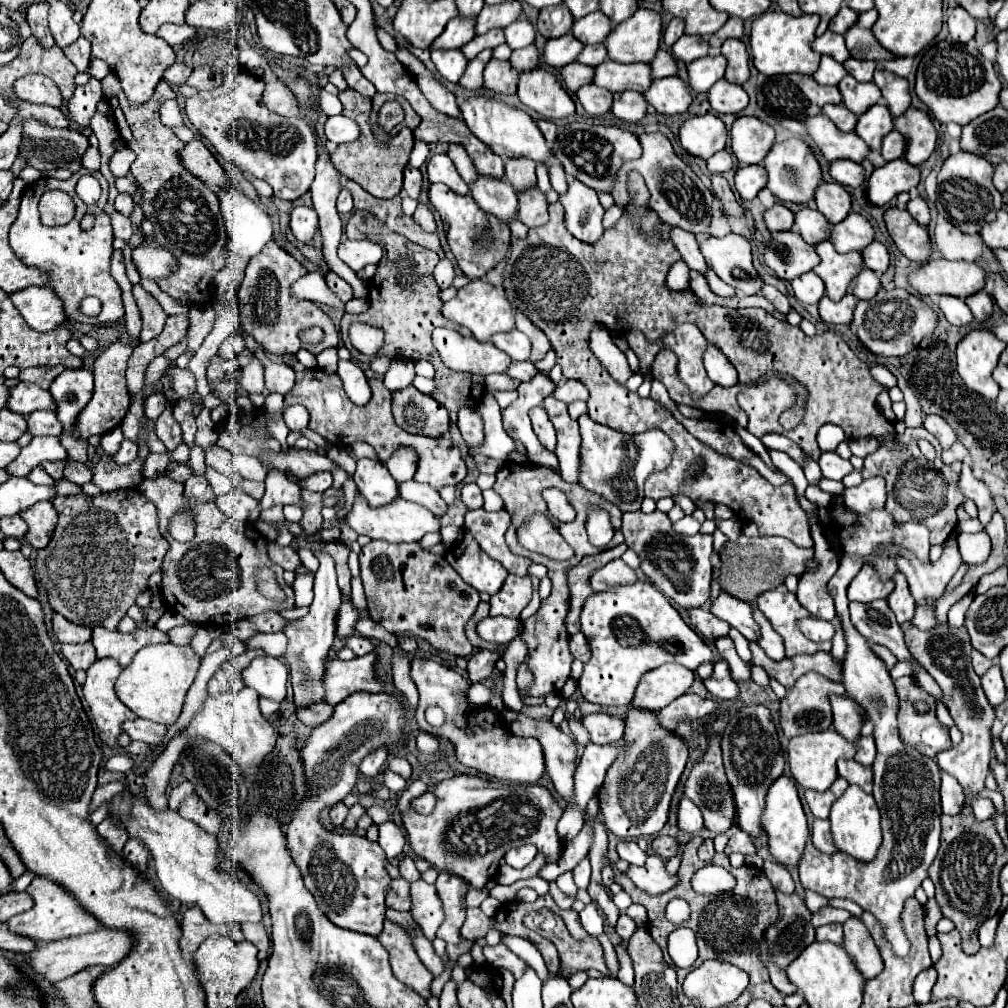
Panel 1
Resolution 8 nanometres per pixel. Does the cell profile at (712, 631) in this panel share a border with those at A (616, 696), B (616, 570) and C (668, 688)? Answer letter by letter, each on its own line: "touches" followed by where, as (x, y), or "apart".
A: touches (698, 633)
B: apart
C: apart

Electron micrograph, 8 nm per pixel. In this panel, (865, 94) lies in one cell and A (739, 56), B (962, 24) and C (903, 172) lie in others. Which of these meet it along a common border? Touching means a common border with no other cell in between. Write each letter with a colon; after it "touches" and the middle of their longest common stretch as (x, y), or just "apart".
A: apart
B: apart
C: apart

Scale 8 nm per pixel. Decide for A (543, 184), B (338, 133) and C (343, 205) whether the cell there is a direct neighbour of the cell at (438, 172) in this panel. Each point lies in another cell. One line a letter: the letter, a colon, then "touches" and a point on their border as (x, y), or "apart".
A: apart
B: apart
C: apart

